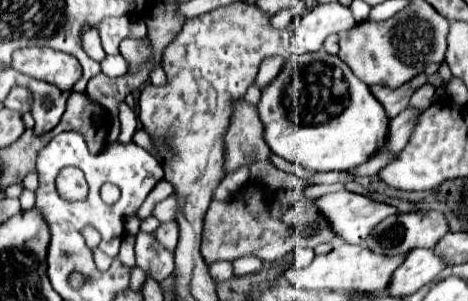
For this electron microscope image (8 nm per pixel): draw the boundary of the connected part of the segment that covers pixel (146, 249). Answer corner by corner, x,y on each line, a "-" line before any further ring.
150,233
136,235
136,265
156,281
166,279
174,273
174,253
166,251

